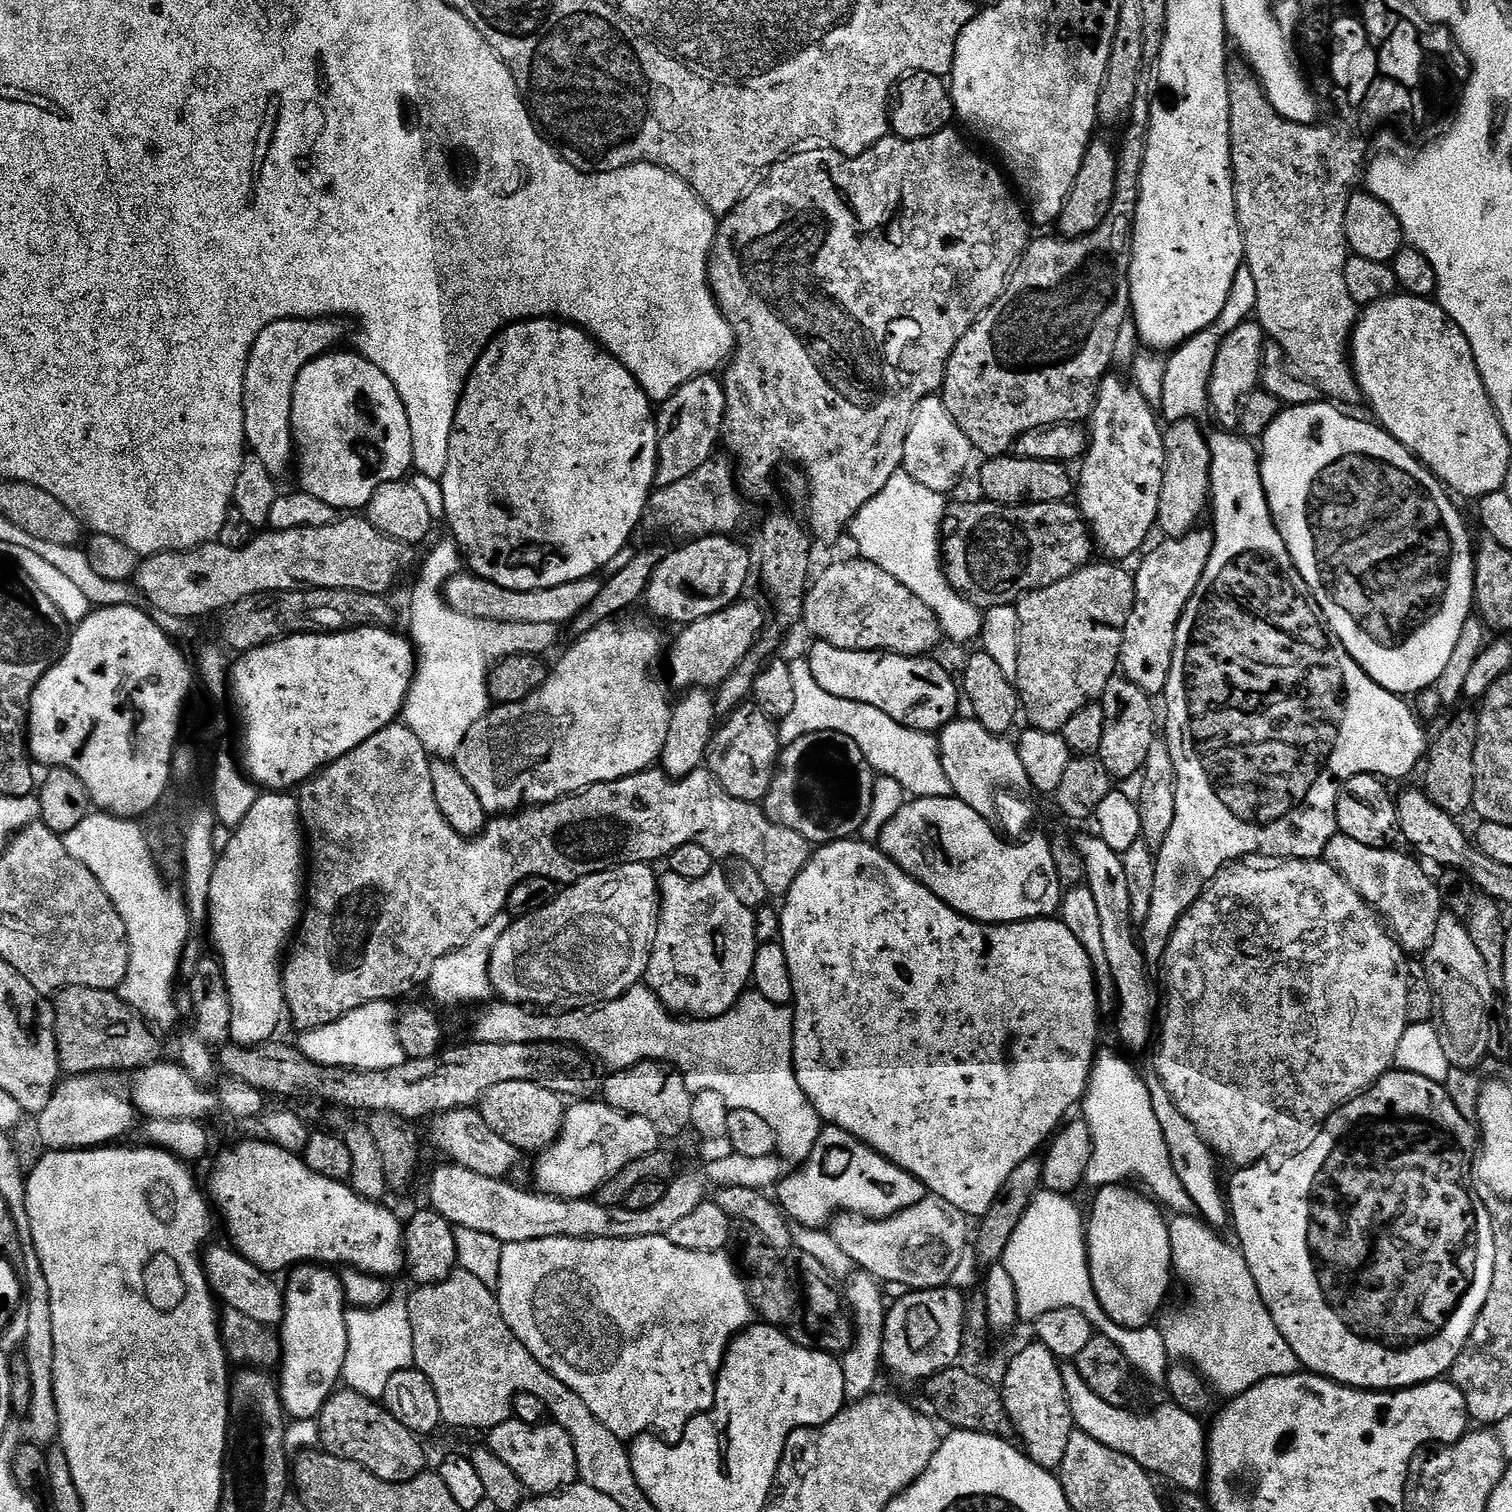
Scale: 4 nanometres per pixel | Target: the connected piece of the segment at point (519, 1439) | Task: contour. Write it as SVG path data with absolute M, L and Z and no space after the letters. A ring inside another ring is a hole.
M513 1418L491 1429L487 1436L486 1446L494 1454L498 1454L498 1458L502 1458L502 1462L506 1462L506 1466L510 1466L514 1474L518 1474L518 1478L529 1493L555 1496L577 1483L580 1475L578 1454L574 1448L572 1435L560 1424L555 1422L527 1424Z

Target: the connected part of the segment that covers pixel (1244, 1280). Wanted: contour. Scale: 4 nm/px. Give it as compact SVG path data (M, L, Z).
M1194 1214L1173 1215L1168 1220L1168 1233L1172 1266L1179 1283L1181 1280L1188 1287L1189 1296L1188 1305L1178 1309L1172 1321L1162 1328L1169 1357L1191 1364L1224 1398L1240 1396L1266 1378L1295 1376L1301 1371L1298 1354L1294 1354L1290 1342L1282 1338L1282 1330L1274 1326L1274 1318L1270 1318L1270 1310L1266 1310L1266 1302L1262 1302L1262 1294L1258 1294L1254 1274L1250 1274L1250 1266L1246 1266L1246 1258L1239 1247L1235 1243L1227 1244L1217 1229Z

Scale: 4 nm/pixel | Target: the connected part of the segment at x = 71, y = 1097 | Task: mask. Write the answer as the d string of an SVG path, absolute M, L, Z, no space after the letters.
M104 1074L90 1076L68 1076L56 1086L46 1110L35 1117L36 1132L53 1152L69 1152L79 1148L102 1148L120 1142L138 1121L136 1105L111 1084Z

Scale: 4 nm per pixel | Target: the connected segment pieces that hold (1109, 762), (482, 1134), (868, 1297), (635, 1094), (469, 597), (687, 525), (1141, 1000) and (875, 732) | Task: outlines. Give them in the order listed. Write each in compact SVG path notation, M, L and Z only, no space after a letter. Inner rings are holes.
M1117 674L1106 686L1102 703L1104 729L1098 759L1102 762L1102 766L1106 766L1109 776L1121 781L1144 770L1146 754L1150 754L1150 746L1154 739L1154 733L1152 733L1153 701L1147 692L1134 686L1134 682L1130 682L1122 674Z
M475 1107L441 1112L431 1121L431 1124L432 1136L436 1139L437 1146L448 1155L445 1157L451 1163L458 1164L466 1170L474 1170L474 1174L502 1180L511 1177L511 1172L520 1164L522 1159L520 1149L510 1146L506 1138L494 1134L494 1130L486 1126L482 1114Z
M855 1271L849 1277L847 1284L848 1290L845 1290L844 1297L853 1318L854 1335L851 1347L843 1353L840 1361L843 1366L844 1397L851 1402L871 1395L875 1391L874 1386L880 1372L882 1373L885 1318L888 1308L886 1303L884 1304L879 1281L869 1272Z
M643 1060L641 1064L613 1071L611 1075L602 1084L603 1103L626 1113L627 1116L641 1116L654 1122L664 1138L680 1136L691 1129L691 1104L694 1094L686 1086L684 1075L677 1068L667 1068L655 1060Z
M465 570L458 576L451 576L447 584L443 585L442 591L453 610L470 618L503 624L568 626L575 616L582 614L594 602L601 585L596 576L587 576L578 582L562 582L562 586L550 586L542 590L510 590L506 586L498 586L498 582L490 582Z
M726 452L713 453L706 462L690 474L688 480L668 487L653 489L650 497L650 520L656 534L670 534L678 542L687 542L712 535L733 535L746 522L748 510L745 497L736 485L736 466Z
M1096 834L1084 836L1078 840L1080 856L1084 859L1084 875L1087 887L1098 902L1102 926L1106 930L1108 942L1108 961L1116 987L1118 1015L1116 1028L1120 1031L1120 1040L1132 1052L1144 1052L1148 1043L1154 1040L1154 1025L1158 1020L1158 1004L1152 1001L1152 984L1148 981L1148 964L1136 945L1136 936L1132 933L1131 896L1126 883L1126 866L1121 853L1106 846L1106 842ZM1133 1018L1133 1020L1132 1020ZM1153 1023L1153 1024L1152 1024Z
M793 659L791 665L794 674L794 710L790 710L788 717L779 721L781 745L790 745L806 734L837 732L858 742L873 772L879 774L874 782L874 798L870 798L870 814L866 814L866 822L858 834L859 839L879 841L886 822L890 822L890 818L894 818L894 814L898 814L898 810L902 810L906 802L904 788L912 798L942 798L953 795L950 778L946 778L946 770L940 761L940 741L935 735L910 730L894 722L890 714L874 710L874 706L826 694L826 690L822 690L822 686L814 682L814 674L810 674L807 659Z

